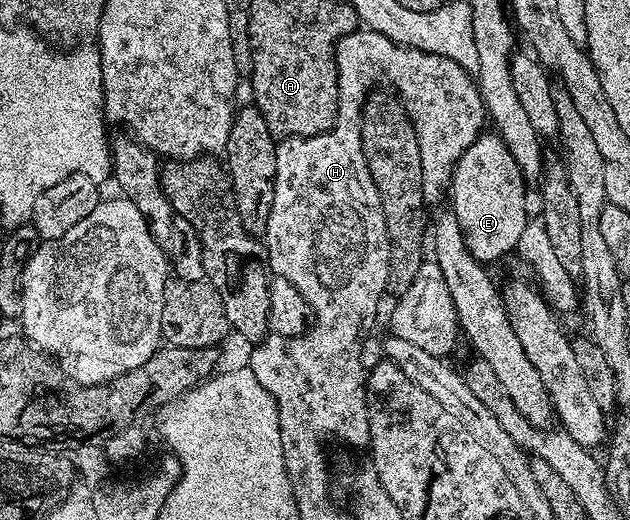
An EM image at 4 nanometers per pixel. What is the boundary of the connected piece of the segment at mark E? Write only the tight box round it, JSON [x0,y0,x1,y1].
[450,132,530,264]

